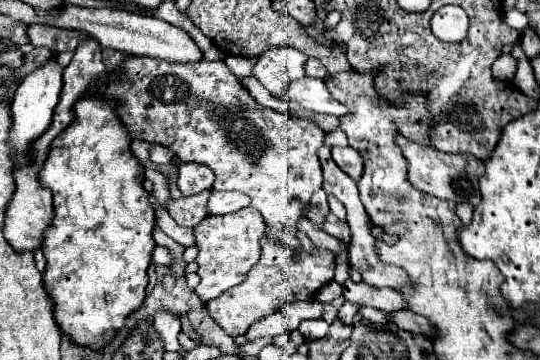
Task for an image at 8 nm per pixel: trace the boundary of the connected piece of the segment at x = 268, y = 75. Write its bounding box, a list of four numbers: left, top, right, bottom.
[253,48,307,94]

